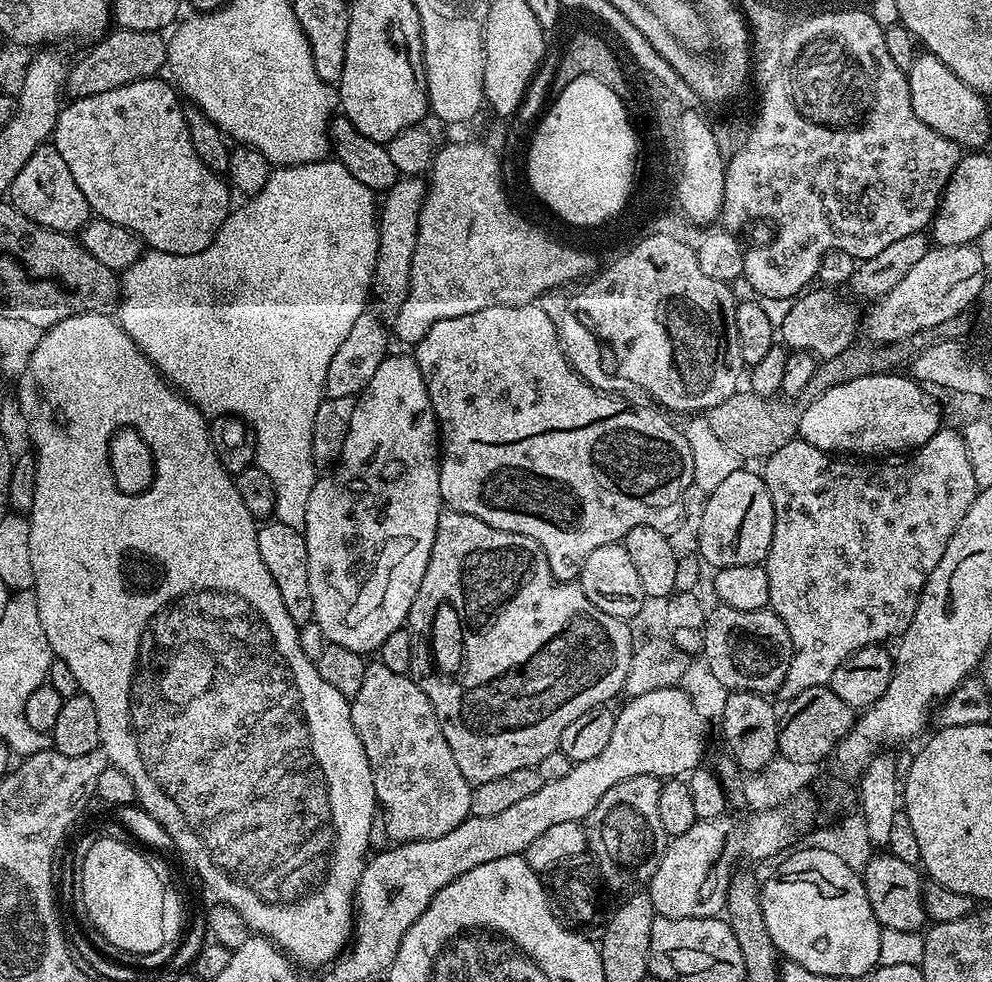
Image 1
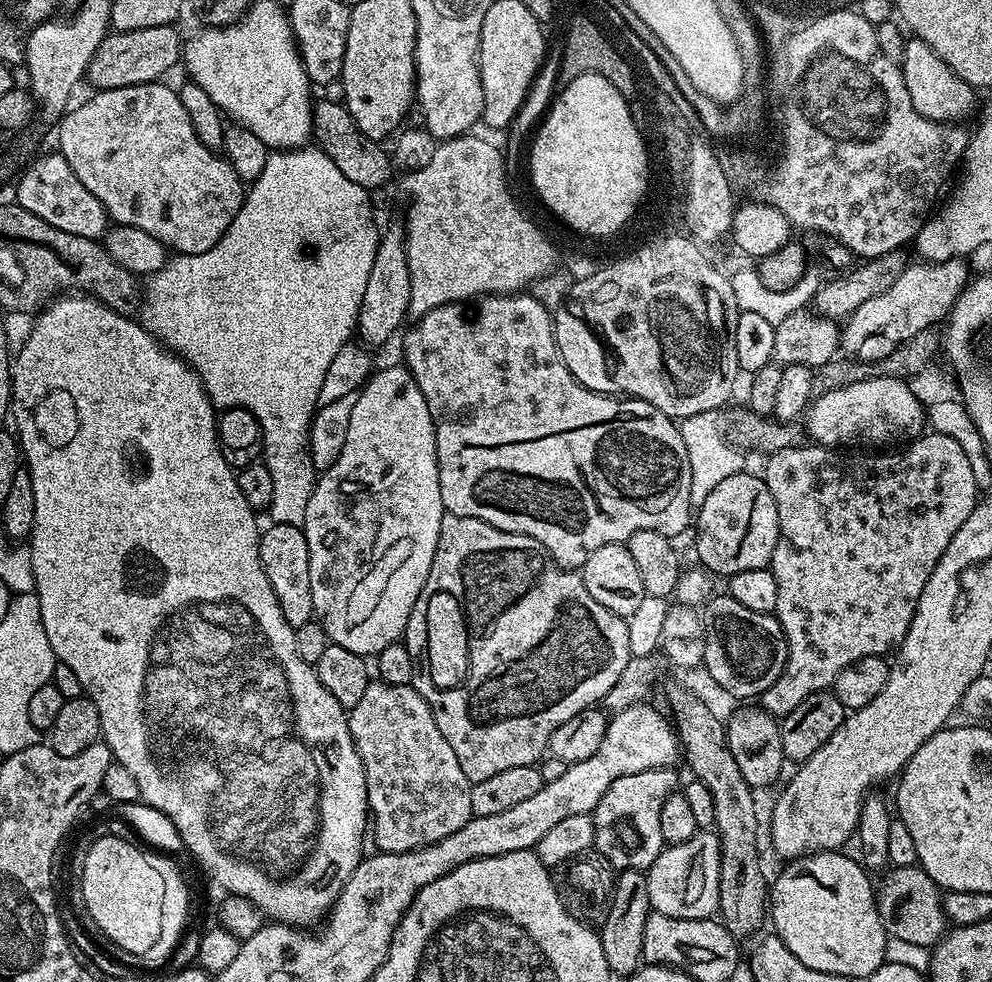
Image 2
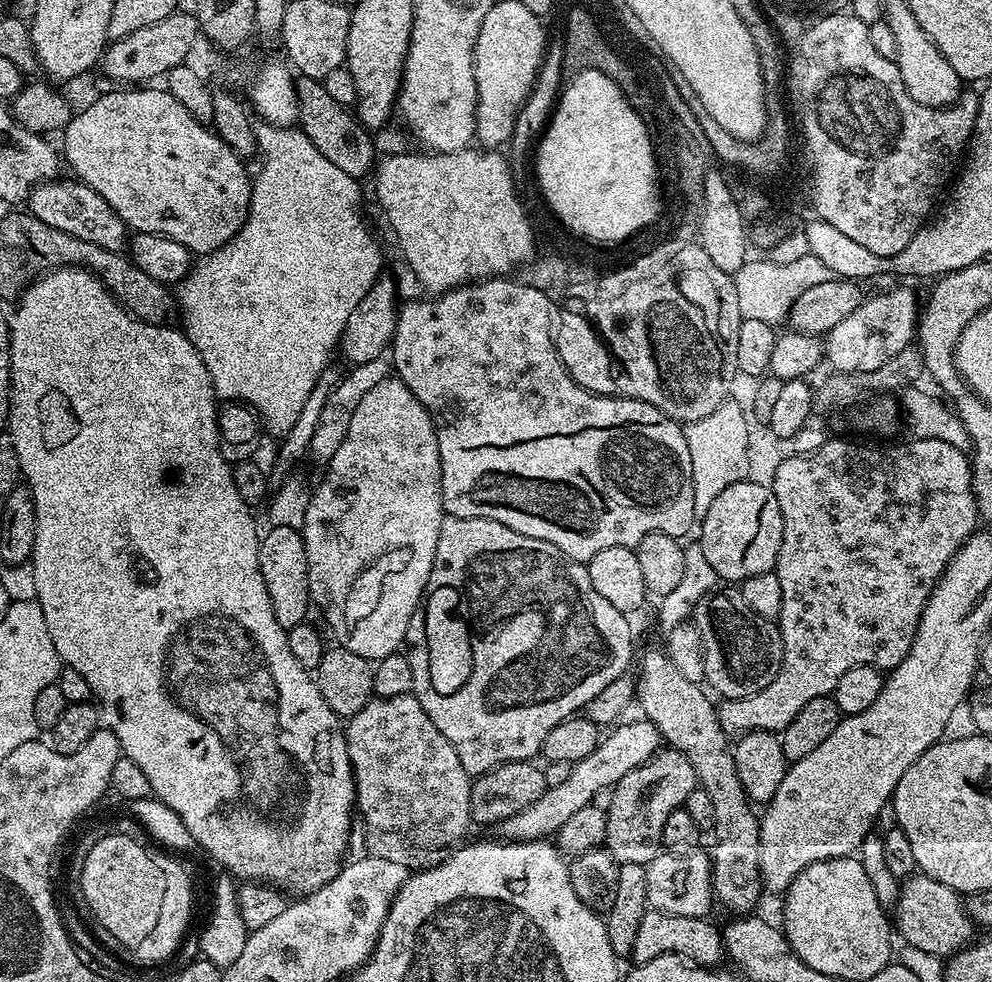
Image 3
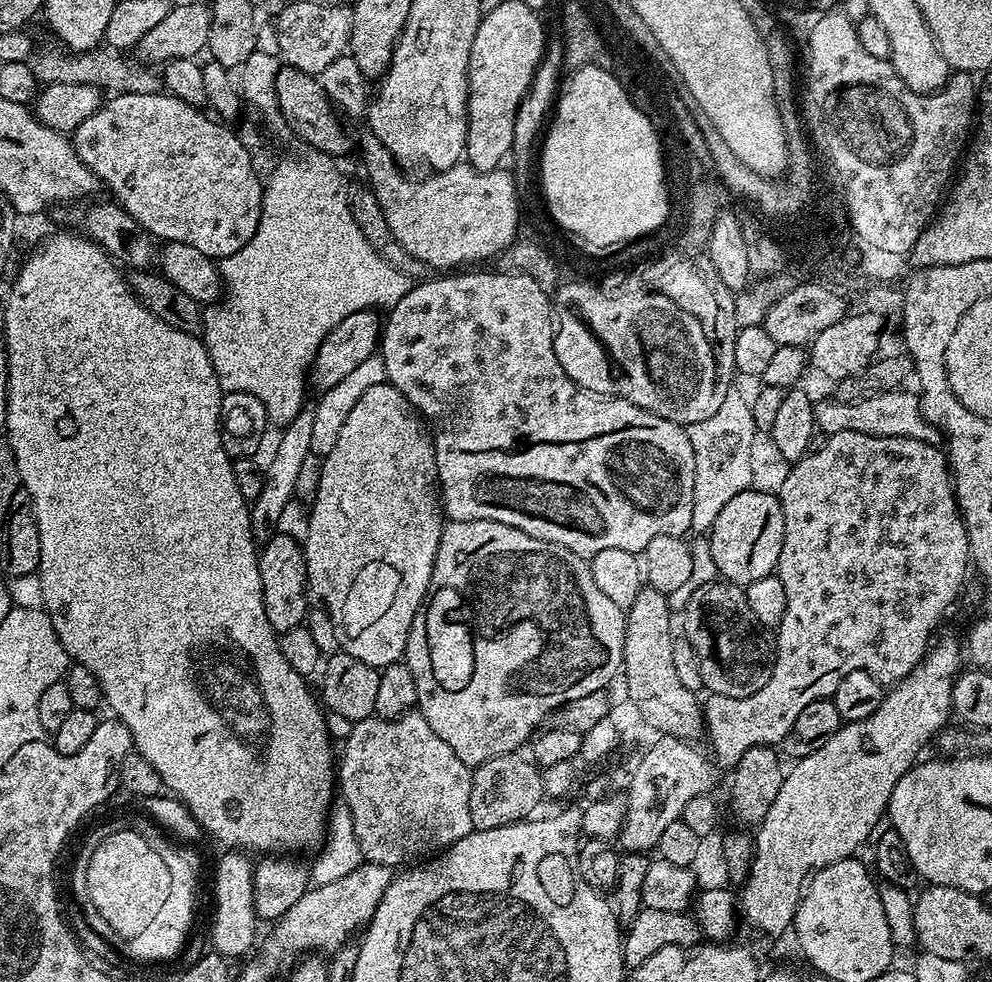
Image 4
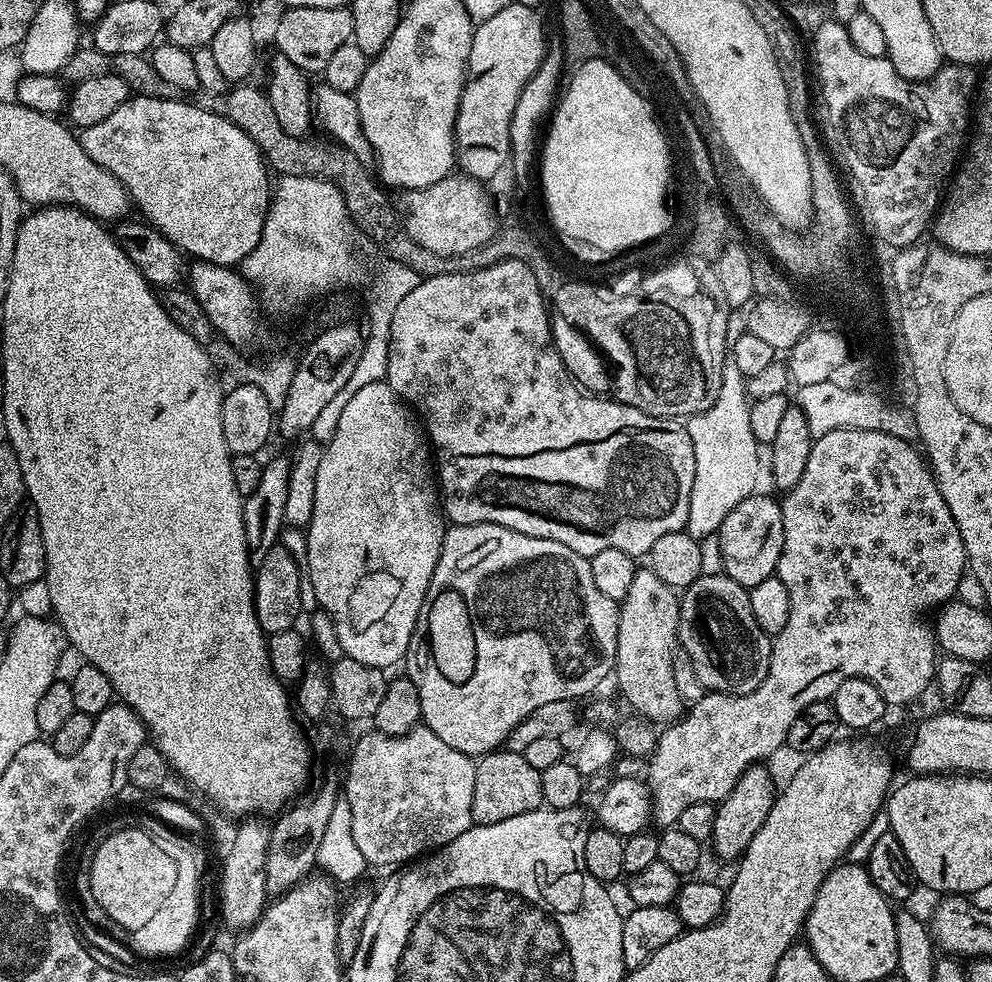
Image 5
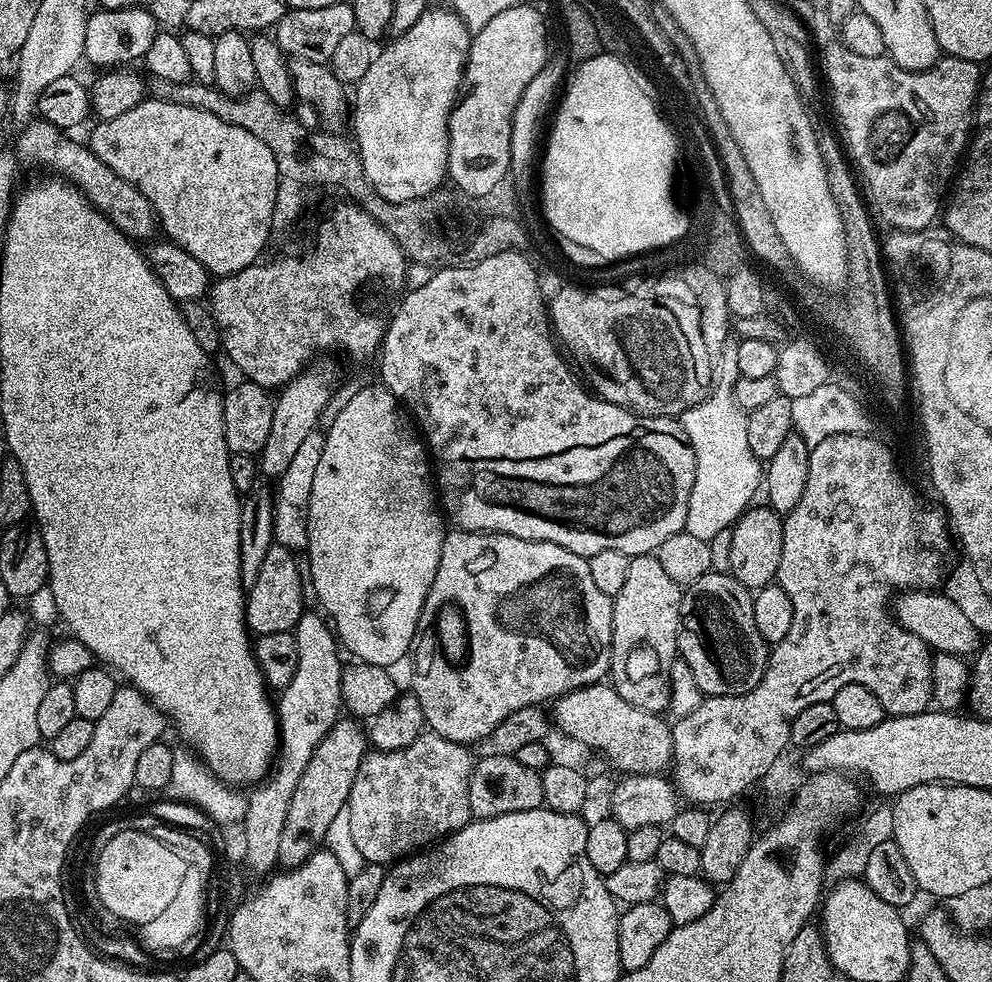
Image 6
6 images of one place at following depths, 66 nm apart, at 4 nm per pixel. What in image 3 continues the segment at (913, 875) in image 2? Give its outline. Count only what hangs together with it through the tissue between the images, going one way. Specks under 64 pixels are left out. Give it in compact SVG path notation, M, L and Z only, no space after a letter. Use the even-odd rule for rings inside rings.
M923 874L909 876L900 885L900 897L894 909L894 932L914 950L926 950L941 958L951 958L973 943L974 925L964 908L961 893Z

